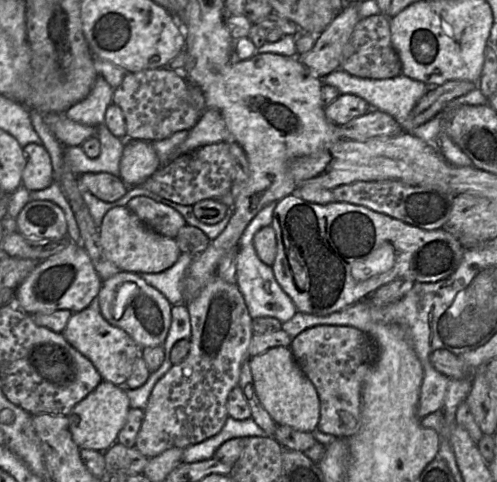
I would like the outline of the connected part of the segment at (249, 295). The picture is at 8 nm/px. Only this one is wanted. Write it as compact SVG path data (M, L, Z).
M277 202L265 206L247 225L238 243L236 275L238 288L243 295L249 315L252 319L270 316L277 318L281 323L290 320L297 312L292 299L282 290L275 279L271 266L262 262L254 248L254 236L263 227L272 223L273 212Z

